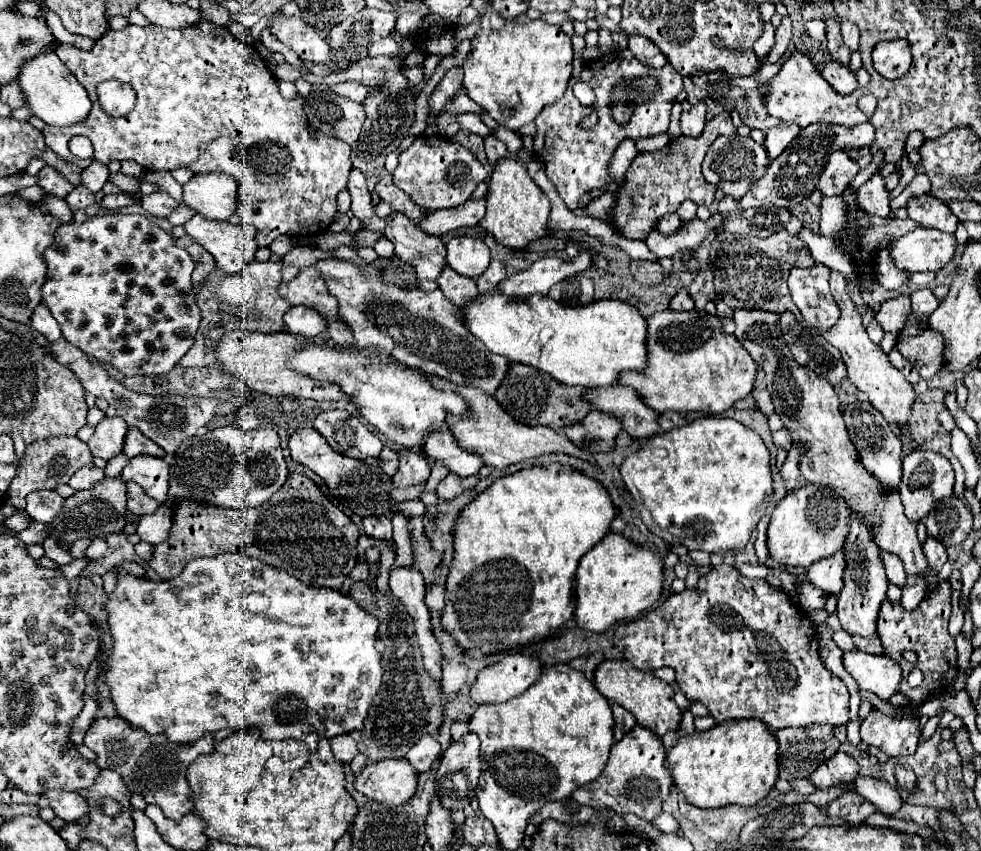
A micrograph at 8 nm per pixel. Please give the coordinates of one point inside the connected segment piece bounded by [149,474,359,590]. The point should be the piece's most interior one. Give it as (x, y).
(299, 531)

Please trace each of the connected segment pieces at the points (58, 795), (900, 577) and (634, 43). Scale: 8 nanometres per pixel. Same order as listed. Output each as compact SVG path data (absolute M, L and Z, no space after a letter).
M49 790L45 794L49 800L49 806L53 808L55 816L65 822L75 822L89 814L87 800L79 792L68 792L67 790Z
M881 552L881 560L885 564L885 574L887 574L887 582L889 584L895 584L895 586L905 586L905 580L907 580L907 574L903 570L903 564L899 560L899 556L893 556L889 552Z
M629 36L629 50L647 66L661 68L667 64L667 58L661 54L661 50L643 36Z

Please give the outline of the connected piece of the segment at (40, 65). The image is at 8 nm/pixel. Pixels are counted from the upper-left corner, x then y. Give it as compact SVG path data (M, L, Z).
M43 52L23 66L19 74L19 84L23 94L27 96L27 108L33 110L45 124L51 126L69 126L81 124L91 112L91 100L85 88L77 82L77 78L67 70L67 66L57 58L55 52Z

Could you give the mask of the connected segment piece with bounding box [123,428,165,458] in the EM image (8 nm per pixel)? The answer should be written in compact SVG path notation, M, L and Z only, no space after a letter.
M131 428L127 432L125 438L125 452L127 458L139 456L139 454L149 454L149 456L157 456L157 458L165 458L165 452L161 452L161 448L157 448L157 444L153 444L149 438L141 436L141 432L137 432L137 428Z

